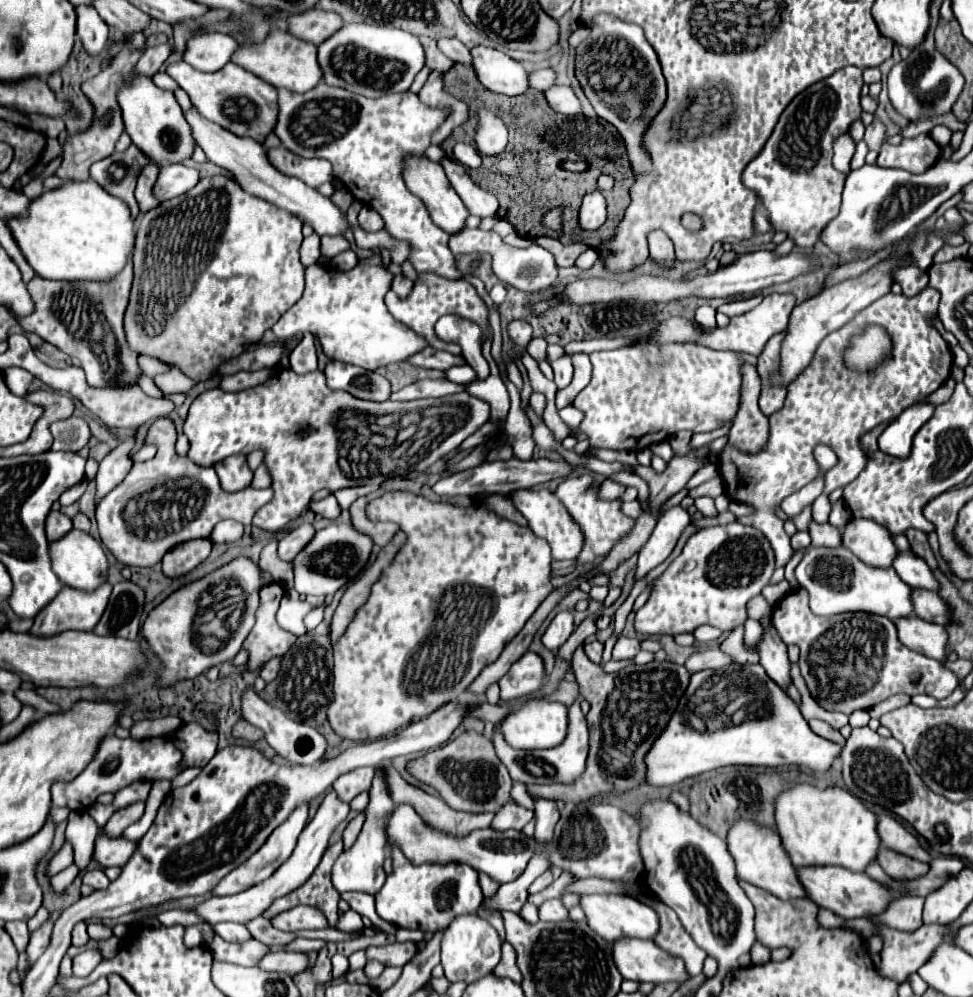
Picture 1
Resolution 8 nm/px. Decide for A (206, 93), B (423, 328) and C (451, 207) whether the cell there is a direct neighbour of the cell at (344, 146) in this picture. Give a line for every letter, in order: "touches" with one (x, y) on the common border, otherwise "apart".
A: touches (278, 109)
B: touches (441, 276)
C: touches (421, 200)

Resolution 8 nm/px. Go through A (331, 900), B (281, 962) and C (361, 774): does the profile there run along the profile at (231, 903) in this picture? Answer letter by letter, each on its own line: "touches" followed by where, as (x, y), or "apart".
A: touches (299, 885)
B: apart
C: touches (337, 796)

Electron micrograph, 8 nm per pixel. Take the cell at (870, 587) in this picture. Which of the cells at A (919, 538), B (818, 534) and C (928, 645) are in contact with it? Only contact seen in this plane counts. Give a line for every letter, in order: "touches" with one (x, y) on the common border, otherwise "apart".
A: apart
B: touches (826, 546)
C: touches (903, 616)

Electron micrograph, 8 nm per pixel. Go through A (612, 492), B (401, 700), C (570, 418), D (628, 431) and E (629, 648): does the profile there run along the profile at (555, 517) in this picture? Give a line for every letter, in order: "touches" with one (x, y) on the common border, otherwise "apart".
A: apart
B: touches (543, 539)
C: apart
D: apart
E: apart

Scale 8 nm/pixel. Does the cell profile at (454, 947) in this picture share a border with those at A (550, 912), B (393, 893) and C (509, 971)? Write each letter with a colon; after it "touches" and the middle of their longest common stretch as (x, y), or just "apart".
A: apart
B: touches (459, 916)
C: touches (500, 957)

